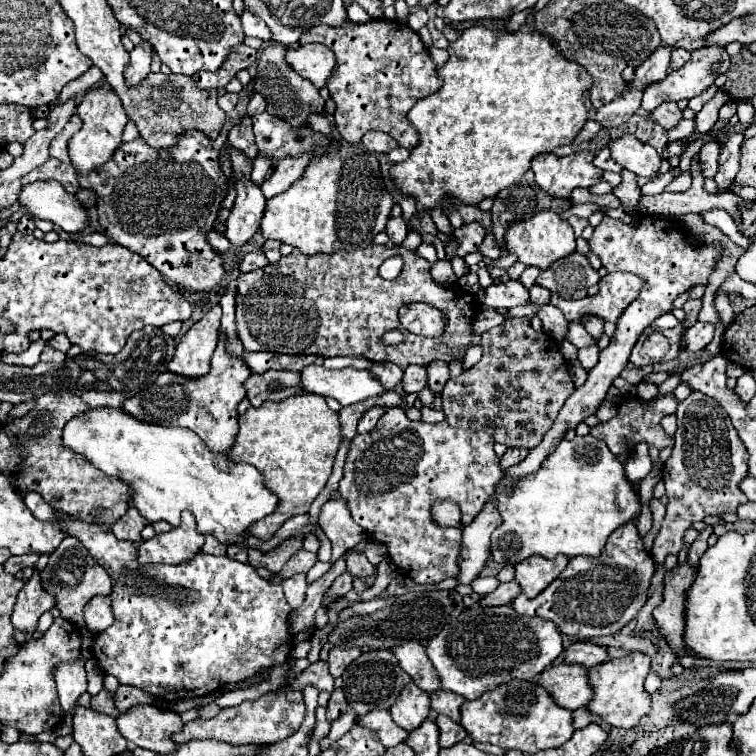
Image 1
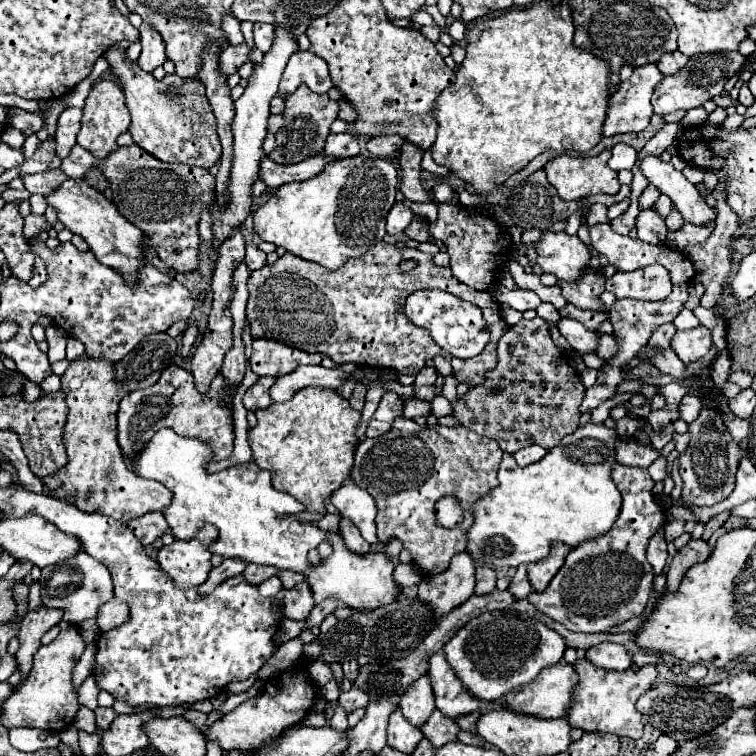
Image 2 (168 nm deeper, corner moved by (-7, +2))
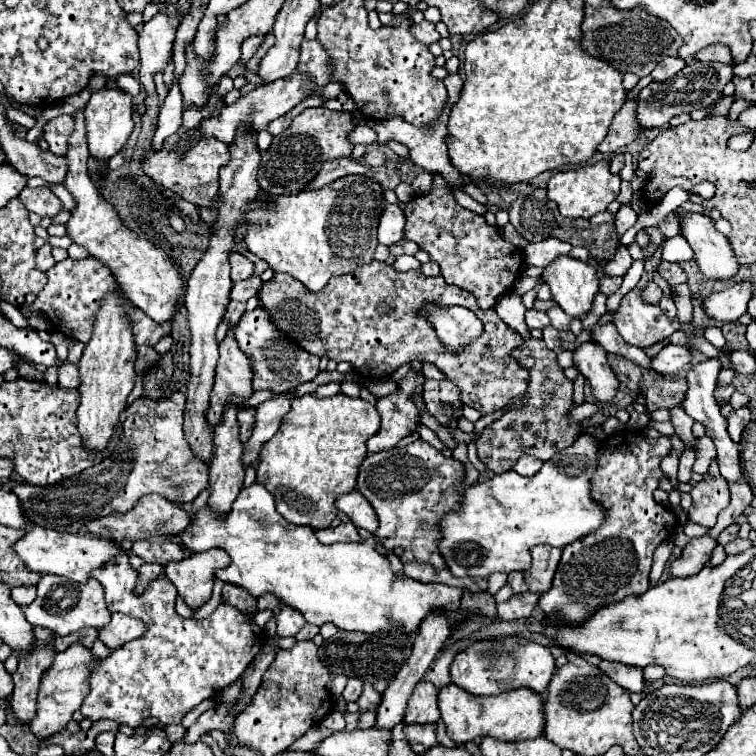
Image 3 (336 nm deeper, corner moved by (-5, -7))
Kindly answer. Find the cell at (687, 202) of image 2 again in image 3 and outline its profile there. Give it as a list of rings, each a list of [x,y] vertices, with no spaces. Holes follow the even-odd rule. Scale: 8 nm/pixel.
[[[684,213],[682,235],[694,249],[694,259],[698,263],[704,279],[732,279],[738,273],[738,259],[726,235],[714,229],[714,221],[700,213]]]

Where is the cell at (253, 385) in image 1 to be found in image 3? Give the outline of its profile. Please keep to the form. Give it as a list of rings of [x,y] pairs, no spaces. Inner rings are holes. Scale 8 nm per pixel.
[[[254,407],[238,411],[238,427],[240,427],[240,441],[246,443],[246,437],[250,437],[250,429],[254,425]]]

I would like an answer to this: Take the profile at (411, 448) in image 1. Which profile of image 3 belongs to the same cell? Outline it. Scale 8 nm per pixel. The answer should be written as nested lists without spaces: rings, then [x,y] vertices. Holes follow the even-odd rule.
[[[418,439],[402,449],[390,449],[382,453],[368,453],[360,467],[358,491],[372,503],[380,527],[376,539],[386,549],[404,547],[416,555],[416,561],[430,563],[436,571],[446,563],[438,553],[440,541],[440,517],[454,511],[462,503],[462,495],[454,493],[454,485],[464,479],[464,463],[454,457],[444,457],[440,451]]]

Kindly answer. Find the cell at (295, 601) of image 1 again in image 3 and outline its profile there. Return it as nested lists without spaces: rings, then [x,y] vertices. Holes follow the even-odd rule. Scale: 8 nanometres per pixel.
[[[284,605],[282,611],[276,615],[276,635],[294,637],[302,629],[304,623],[306,623],[304,617],[296,609],[286,609],[286,605]]]

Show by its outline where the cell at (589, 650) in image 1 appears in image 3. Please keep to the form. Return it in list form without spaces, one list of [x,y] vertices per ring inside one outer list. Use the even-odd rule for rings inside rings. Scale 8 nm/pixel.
[[[600,661],[598,667],[612,677],[620,687],[624,687],[630,693],[642,693],[644,689],[644,673],[642,669],[630,669],[628,665],[618,665],[610,661]]]

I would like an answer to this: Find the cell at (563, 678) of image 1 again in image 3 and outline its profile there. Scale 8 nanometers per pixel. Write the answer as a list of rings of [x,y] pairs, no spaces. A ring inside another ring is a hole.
[[[454,683],[440,689],[438,695],[438,707],[448,729],[448,737],[456,745],[480,741],[482,737],[494,737],[502,741],[526,741],[540,737],[544,725],[542,701],[544,697],[538,697],[538,693],[530,693],[530,689],[514,689],[492,697],[476,697]]]

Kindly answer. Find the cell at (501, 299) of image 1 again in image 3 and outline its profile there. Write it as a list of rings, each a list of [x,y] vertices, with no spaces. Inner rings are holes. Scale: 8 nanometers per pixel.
[[[530,309],[530,311],[526,311],[526,325],[528,325],[530,331],[532,329],[546,329],[550,325],[550,319],[548,319],[546,313]]]

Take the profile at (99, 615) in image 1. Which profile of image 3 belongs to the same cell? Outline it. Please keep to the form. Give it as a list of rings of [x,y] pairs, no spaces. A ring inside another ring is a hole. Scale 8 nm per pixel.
[[[114,613],[112,621],[106,625],[106,629],[100,629],[100,641],[108,647],[108,649],[118,649],[128,641],[140,639],[146,633],[146,625],[140,619],[122,615],[122,613]]]

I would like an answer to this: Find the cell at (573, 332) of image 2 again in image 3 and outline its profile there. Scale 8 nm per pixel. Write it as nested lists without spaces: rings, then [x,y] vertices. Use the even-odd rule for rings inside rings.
[[[588,341],[580,345],[578,349],[574,349],[574,361],[576,361],[578,371],[588,379],[596,401],[610,403],[618,391],[620,381],[610,369],[606,351],[598,343]]]

